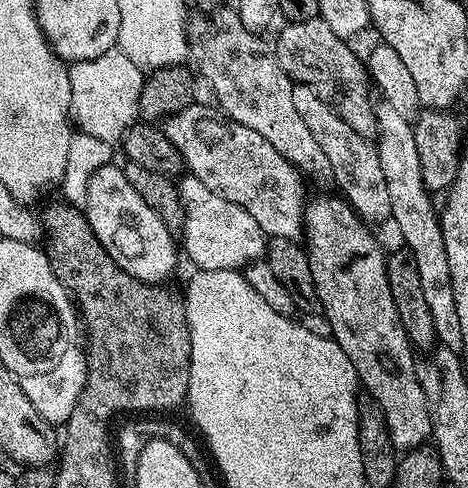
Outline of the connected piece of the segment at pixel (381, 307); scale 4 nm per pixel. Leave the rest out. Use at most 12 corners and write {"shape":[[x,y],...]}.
{"shape":[[313,197],[304,247],[329,335],[396,450],[431,439],[373,231]]}

